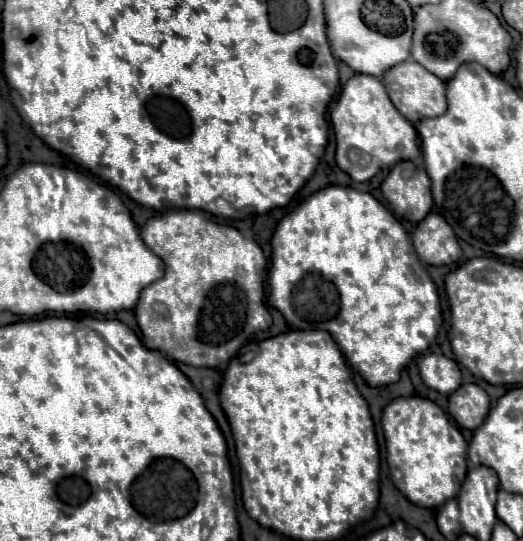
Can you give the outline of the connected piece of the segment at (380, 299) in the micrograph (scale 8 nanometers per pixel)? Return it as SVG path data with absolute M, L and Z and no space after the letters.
M326 186L320 192L312 194L292 214L282 218L282 222L278 224L278 228L272 236L272 260L270 260L268 284L270 284L270 294L268 294L270 306L274 306L286 318L286 322L290 324L292 330L326 330L326 332L330 332L334 342L340 346L342 354L350 362L350 366L360 372L360 376L368 382L368 386L374 386L374 388L398 382L402 368L406 368L406 364L416 354L424 352L436 340L438 328L442 324L442 312L440 312L440 300L438 300L436 286L434 286L432 278L428 276L426 268L420 264L420 260L414 252L414 246L412 246L412 240L408 238L404 228L398 224L398 220L392 216L392 212L386 210L372 194L358 192L348 186Z

